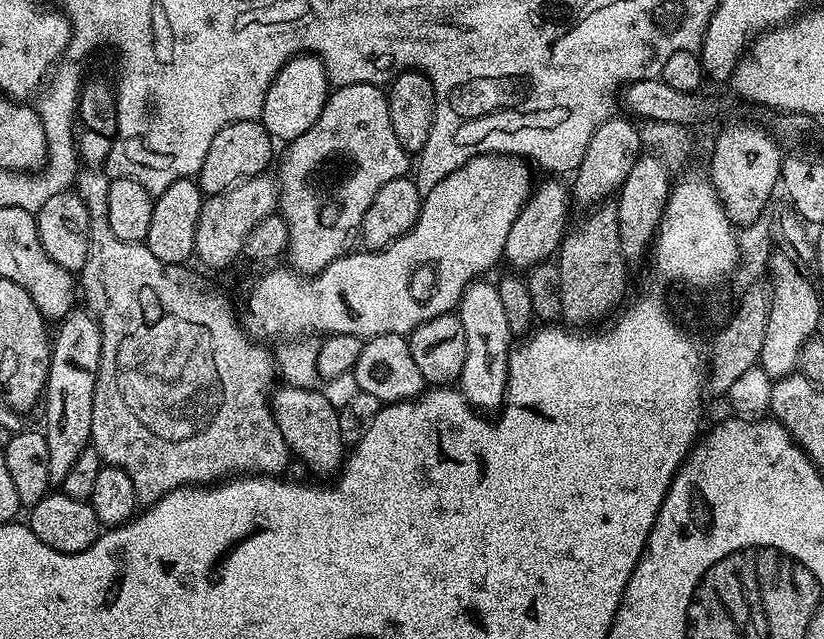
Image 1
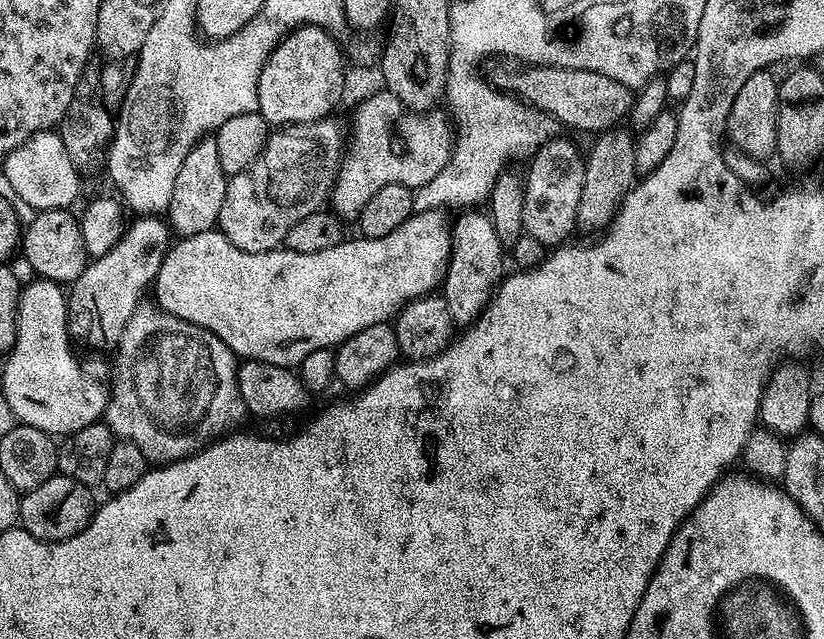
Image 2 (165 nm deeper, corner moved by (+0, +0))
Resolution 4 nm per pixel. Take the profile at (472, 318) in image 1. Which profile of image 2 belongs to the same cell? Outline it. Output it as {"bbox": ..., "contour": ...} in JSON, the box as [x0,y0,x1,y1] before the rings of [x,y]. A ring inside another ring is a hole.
{"bbox":[442,210,506,326],"contour":[[[464,210],[459,215],[452,228],[452,258],[444,275],[442,295],[446,306],[450,306],[453,325],[467,326],[484,313],[493,292],[505,279],[506,249],[494,234],[491,218],[483,211]]]}

